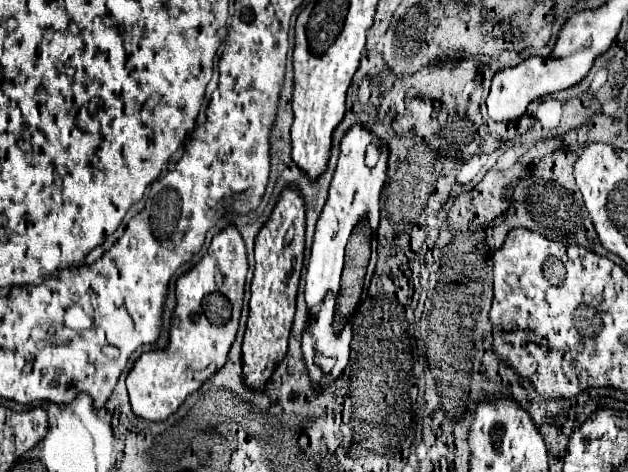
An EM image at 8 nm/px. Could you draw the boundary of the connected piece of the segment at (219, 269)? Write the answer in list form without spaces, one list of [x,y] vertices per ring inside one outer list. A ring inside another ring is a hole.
[[[228,226],[214,236],[204,258],[190,272],[178,278],[178,306],[174,314],[180,318],[180,322],[178,326],[172,326],[168,346],[142,354],[126,376],[132,412],[138,418],[152,422],[166,420],[178,410],[188,394],[196,392],[226,364],[228,350],[238,332],[246,274],[248,260],[244,240],[236,226]]]

